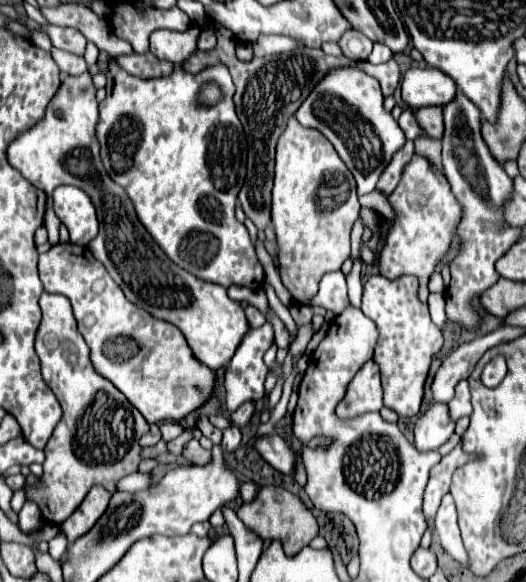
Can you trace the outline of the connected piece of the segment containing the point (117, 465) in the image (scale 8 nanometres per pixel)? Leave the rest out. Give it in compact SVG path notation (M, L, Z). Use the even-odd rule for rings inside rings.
M44 292L40 308L42 322L36 334L36 354L42 362L42 378L56 394L64 416L44 448L44 474L34 484L26 484L24 492L26 500L38 504L46 522L60 524L80 506L92 486L100 484L114 494L120 478L138 472L142 462L140 438L148 434L150 426L108 380L92 372L88 346L76 328L70 300Z

